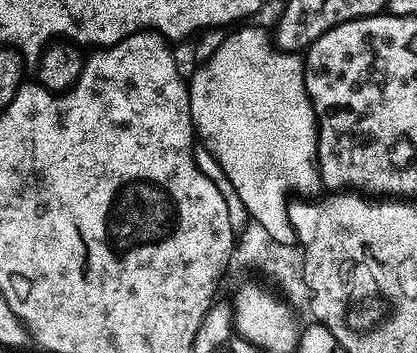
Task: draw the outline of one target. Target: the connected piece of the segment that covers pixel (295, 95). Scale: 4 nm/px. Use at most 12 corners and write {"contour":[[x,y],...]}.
{"contour":[[237,26],[187,80],[233,225],[322,187],[303,58]]}

